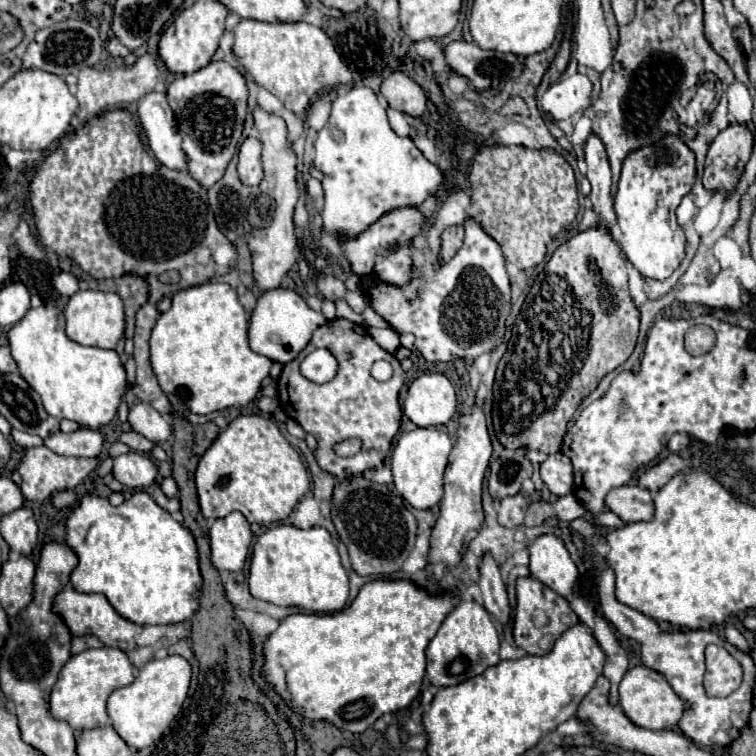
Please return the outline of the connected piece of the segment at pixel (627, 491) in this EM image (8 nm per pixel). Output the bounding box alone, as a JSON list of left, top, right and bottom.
[607,486,655,522]

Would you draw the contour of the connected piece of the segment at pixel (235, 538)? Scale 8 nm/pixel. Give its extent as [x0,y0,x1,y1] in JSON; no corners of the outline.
[209,512,251,572]

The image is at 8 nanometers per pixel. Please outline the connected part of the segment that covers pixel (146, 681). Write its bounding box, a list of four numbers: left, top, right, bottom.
[107,656,191,750]

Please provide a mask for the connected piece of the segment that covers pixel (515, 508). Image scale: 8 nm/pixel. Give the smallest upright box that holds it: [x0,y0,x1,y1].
[497,494,527,528]

